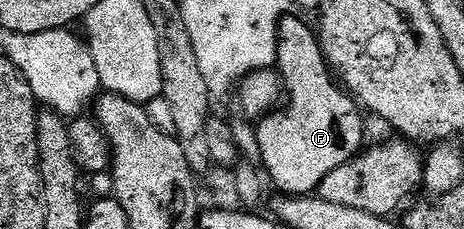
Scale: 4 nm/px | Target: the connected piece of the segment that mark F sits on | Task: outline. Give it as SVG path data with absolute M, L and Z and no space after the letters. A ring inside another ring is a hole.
M285 16L278 24L275 65L285 83L287 101L256 123L255 150L261 153L264 173L267 178L269 173L282 195L309 196L319 188L323 176L362 153L365 122L361 119L362 107L335 81L314 27L312 30L293 17Z

